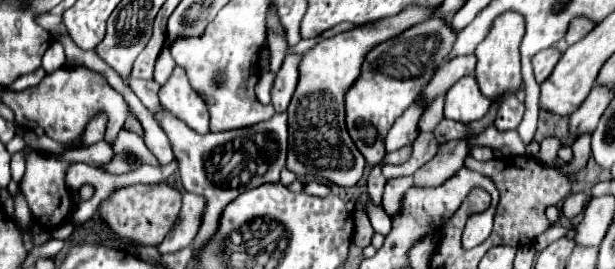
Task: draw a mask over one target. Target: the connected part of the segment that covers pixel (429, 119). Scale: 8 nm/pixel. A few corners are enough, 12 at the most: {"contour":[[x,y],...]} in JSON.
{"contour":[[444,97],[434,103],[420,117],[420,133],[432,133],[434,125],[442,121]]}

